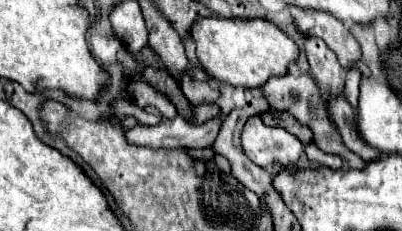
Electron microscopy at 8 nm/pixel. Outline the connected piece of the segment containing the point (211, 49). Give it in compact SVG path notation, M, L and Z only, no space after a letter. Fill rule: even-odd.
M199 19L191 27L191 39L197 47L199 67L209 79L257 89L273 75L285 75L287 65L297 59L295 43L267 19Z

